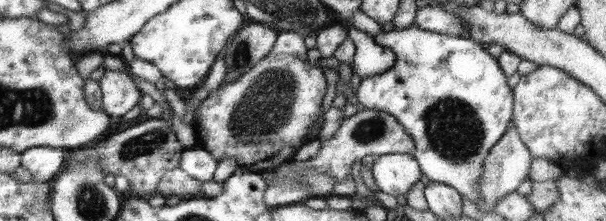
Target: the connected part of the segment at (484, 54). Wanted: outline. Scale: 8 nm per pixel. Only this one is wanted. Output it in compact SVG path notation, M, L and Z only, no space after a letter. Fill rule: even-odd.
M411 25L405 29L383 31L374 38L378 49L392 52L395 64L386 75L360 82L356 98L370 110L388 112L412 137L414 157L431 182L450 186L461 197L477 202L478 179L490 149L513 122L513 93L499 62L481 44L466 37L452 37Z

